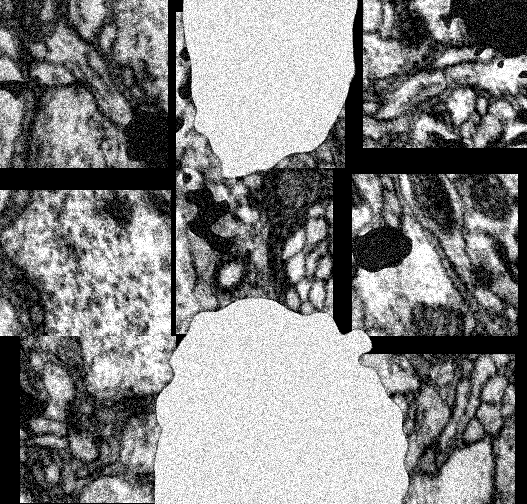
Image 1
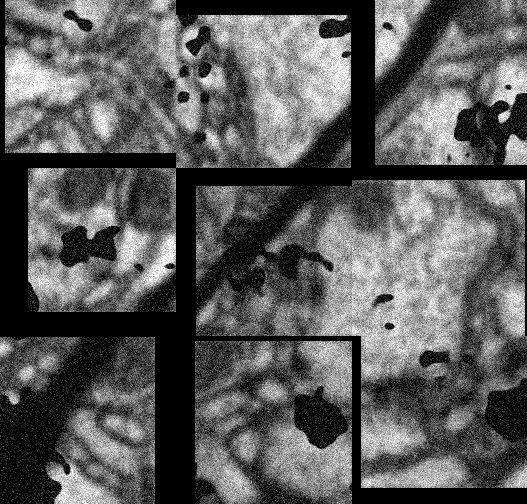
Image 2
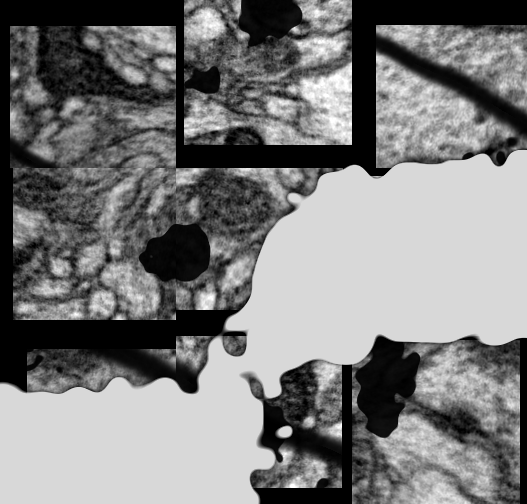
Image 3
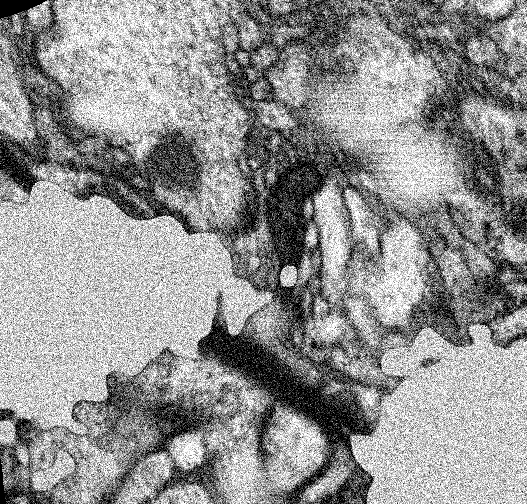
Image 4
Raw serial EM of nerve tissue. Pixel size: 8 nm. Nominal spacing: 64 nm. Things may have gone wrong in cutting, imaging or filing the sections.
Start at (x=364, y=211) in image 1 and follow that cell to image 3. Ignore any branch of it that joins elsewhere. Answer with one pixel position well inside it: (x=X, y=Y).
(x=114, y=41)

